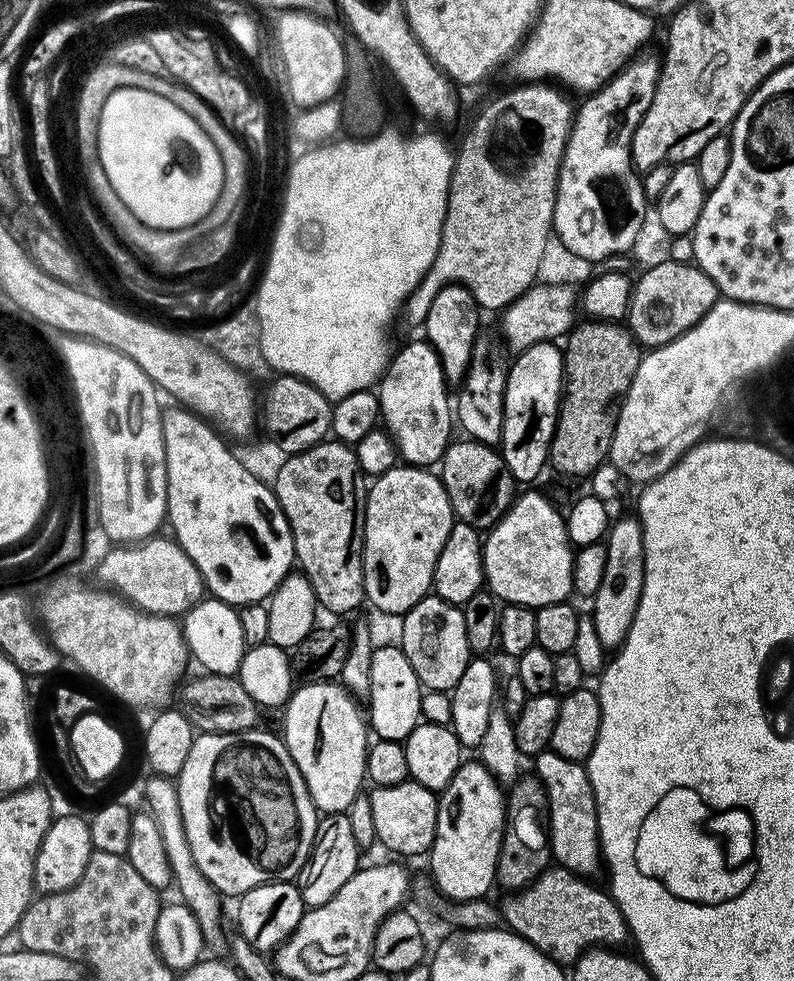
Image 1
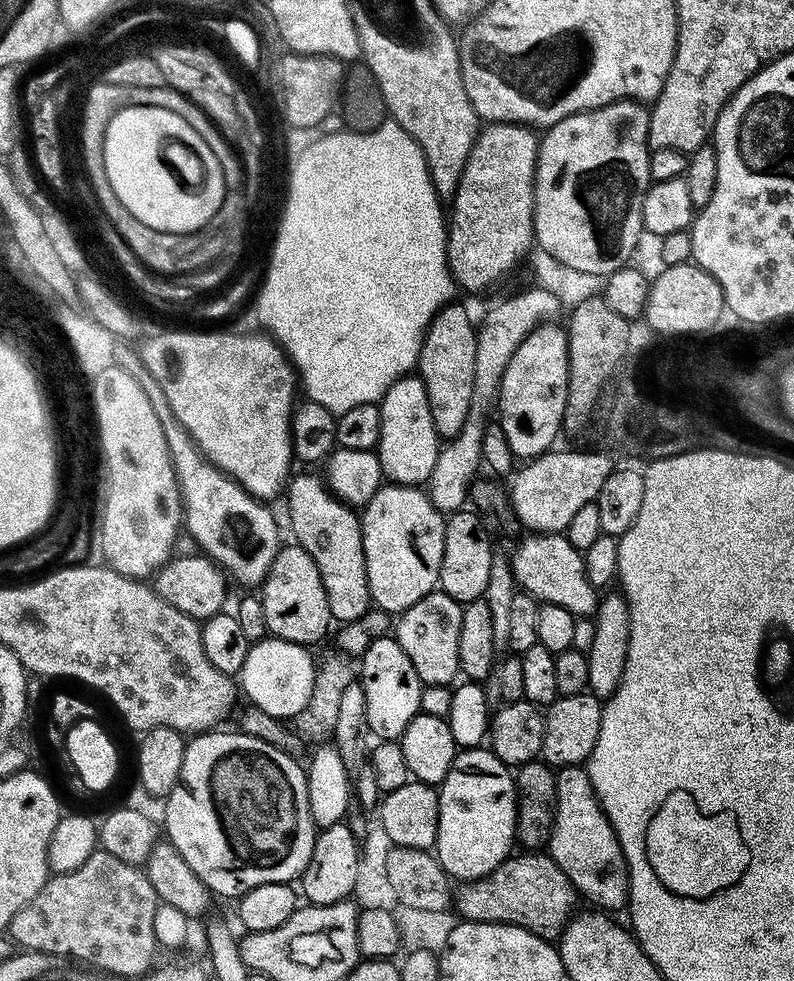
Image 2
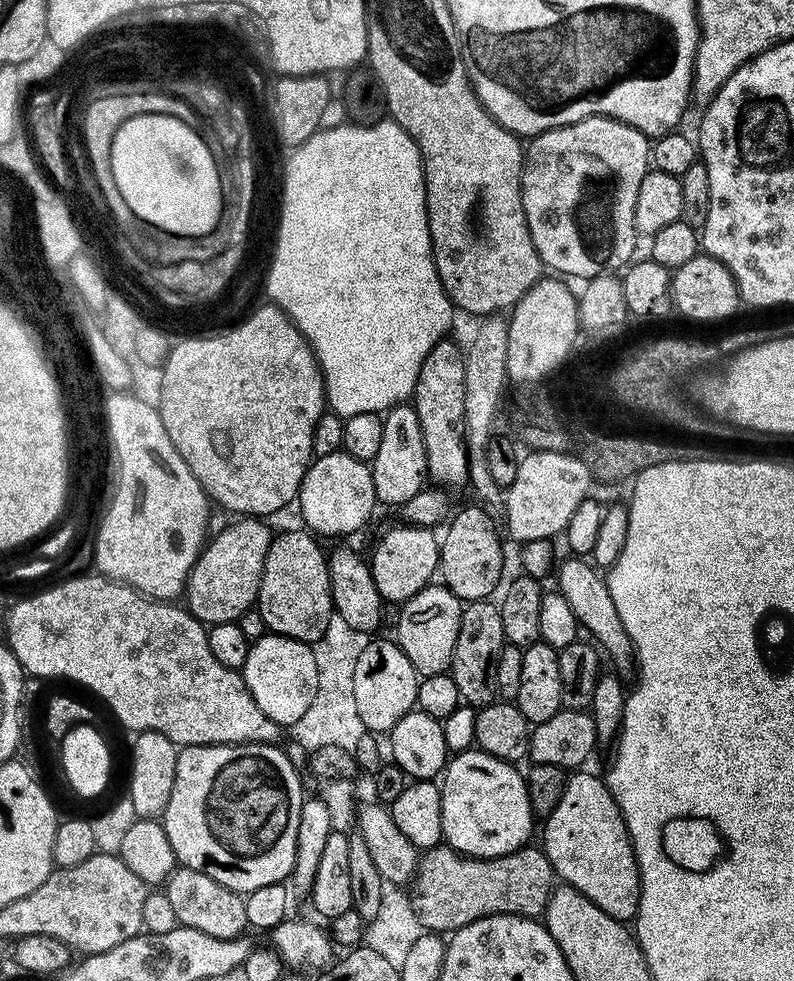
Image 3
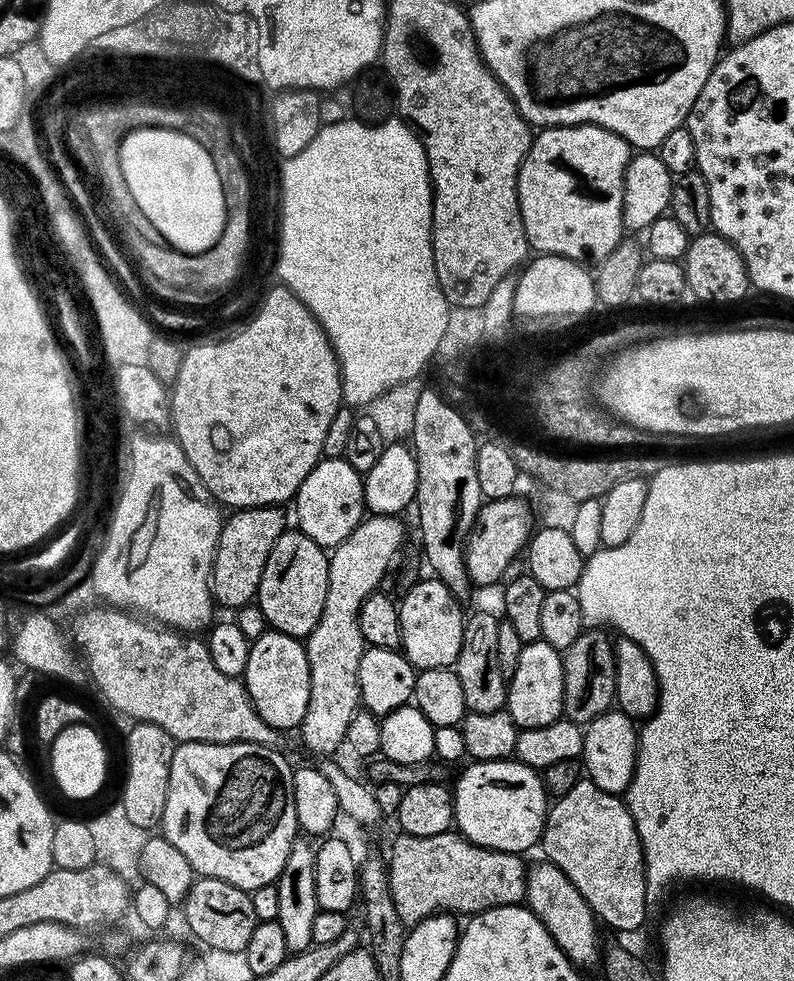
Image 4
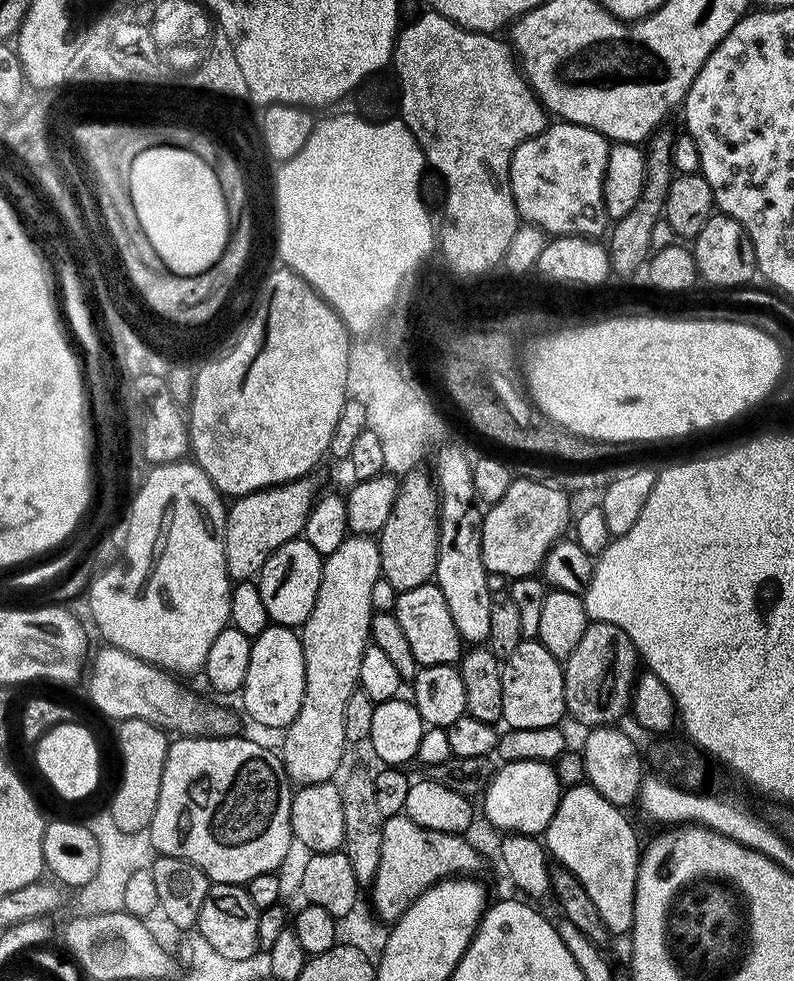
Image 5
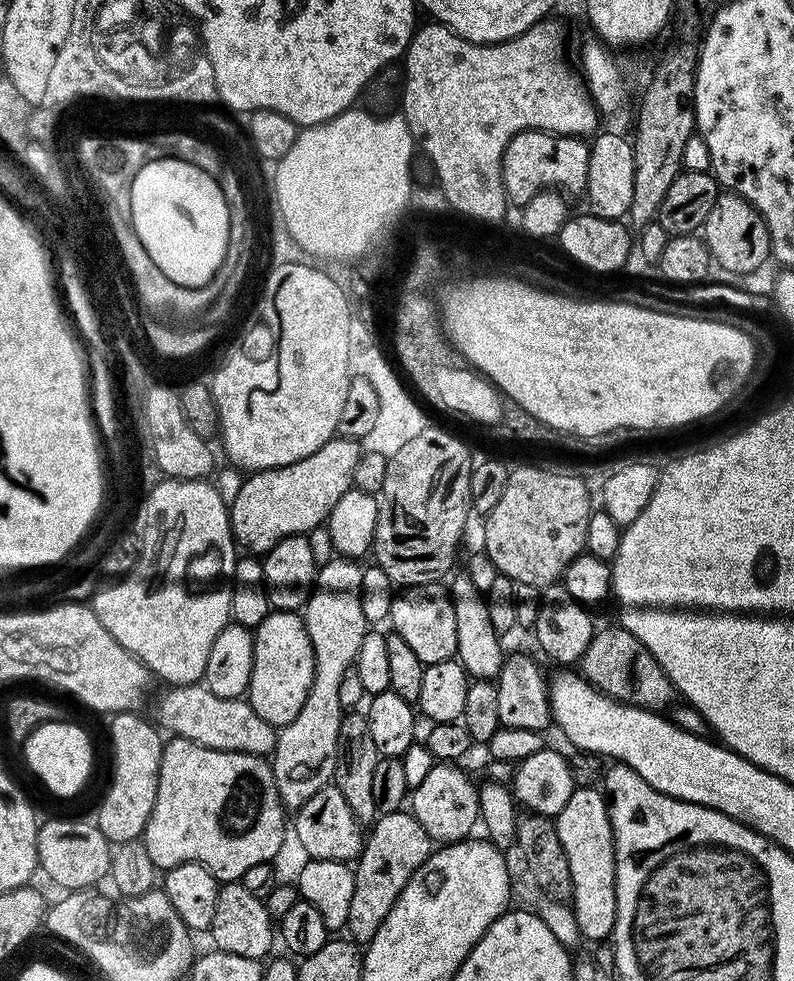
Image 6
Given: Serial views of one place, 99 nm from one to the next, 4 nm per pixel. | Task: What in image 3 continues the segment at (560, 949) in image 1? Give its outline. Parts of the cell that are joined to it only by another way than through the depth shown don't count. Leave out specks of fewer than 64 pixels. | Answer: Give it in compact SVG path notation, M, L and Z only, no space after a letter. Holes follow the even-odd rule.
M447 846L427 849L421 855L418 875L410 884L412 908L420 919L423 929L432 934L451 934L487 916L543 917L554 889L554 873L548 855L539 847L532 847L525 846L516 852L495 856L489 860L477 860L474 856L464 856Z

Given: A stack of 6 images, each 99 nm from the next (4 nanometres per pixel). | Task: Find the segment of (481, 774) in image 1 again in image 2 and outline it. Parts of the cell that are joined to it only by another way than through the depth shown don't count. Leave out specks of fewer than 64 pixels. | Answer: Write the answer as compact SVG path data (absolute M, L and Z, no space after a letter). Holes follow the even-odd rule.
M487 747L466 748L457 751L454 762L450 766L450 770L446 774L446 778L438 786L438 834L436 835L436 846L434 855L436 861L440 864L440 869L446 873L453 881L467 882L477 880L486 874L490 874L496 869L503 860L507 860L510 853L513 851L512 844L517 843L516 839L516 782L513 773L508 772L508 768L495 756L492 752L487 752Z

